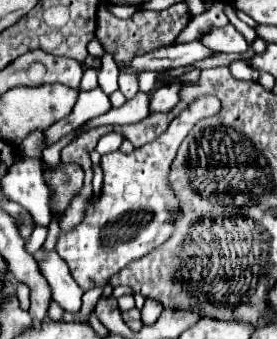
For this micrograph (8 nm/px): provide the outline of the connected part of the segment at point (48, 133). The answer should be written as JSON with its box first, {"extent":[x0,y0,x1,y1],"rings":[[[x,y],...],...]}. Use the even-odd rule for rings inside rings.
{"extent":[43,88,111,146],"rings":[[[95,88],[89,92],[79,92],[79,100],[77,100],[73,112],[67,118],[63,118],[57,124],[43,130],[45,146],[59,142],[63,136],[77,130],[83,122],[87,122],[89,118],[95,118],[99,114],[105,114],[107,110],[111,110],[111,102],[109,102],[109,96],[101,88]]]}

